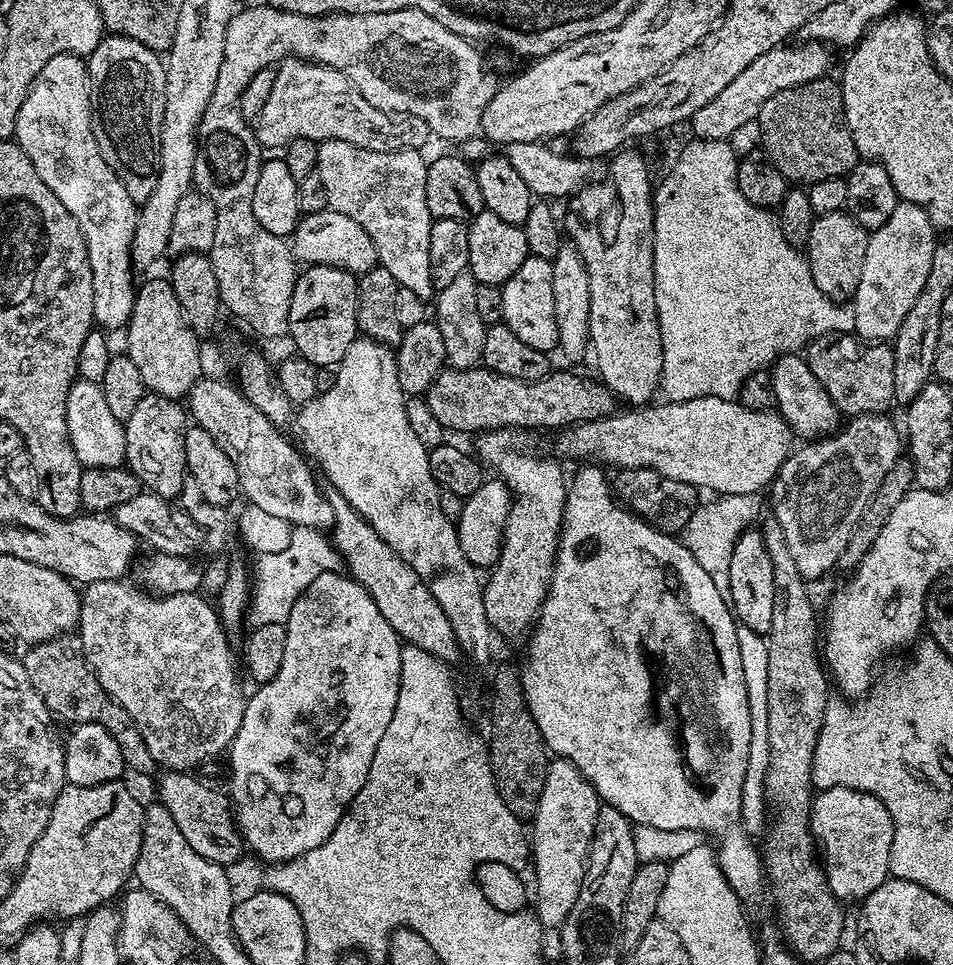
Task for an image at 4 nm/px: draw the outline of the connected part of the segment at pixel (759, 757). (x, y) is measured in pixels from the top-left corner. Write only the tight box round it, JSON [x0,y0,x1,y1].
[737,623,770,838]

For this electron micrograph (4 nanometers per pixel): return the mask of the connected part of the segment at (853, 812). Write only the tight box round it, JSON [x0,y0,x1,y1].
[808,788,894,902]

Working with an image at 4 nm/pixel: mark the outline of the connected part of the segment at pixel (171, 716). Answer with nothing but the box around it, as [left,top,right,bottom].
[78,579,246,772]

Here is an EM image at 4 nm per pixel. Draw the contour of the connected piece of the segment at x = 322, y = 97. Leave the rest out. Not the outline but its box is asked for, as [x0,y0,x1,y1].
[254,58,430,152]

